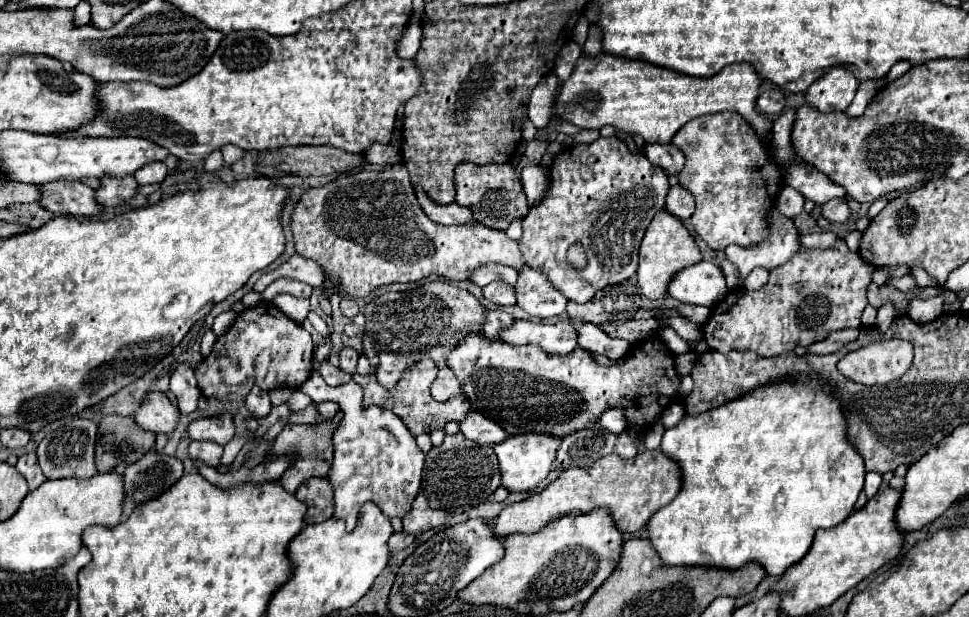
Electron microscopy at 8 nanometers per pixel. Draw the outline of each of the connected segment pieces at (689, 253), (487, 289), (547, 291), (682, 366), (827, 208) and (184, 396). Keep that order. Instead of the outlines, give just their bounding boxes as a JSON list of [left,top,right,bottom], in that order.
[[637,211,701,301],[483,281,515,305],[515,267,567,319],[677,353,695,375],[823,199,851,223],[169,363,201,415]]

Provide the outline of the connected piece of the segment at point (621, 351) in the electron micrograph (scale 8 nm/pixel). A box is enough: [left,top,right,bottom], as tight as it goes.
[579,323,627,359]

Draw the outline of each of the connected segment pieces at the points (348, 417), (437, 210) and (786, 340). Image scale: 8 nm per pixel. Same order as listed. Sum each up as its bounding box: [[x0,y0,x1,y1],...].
[[305,371,425,531],[415,187,477,225],[703,241,875,357]]

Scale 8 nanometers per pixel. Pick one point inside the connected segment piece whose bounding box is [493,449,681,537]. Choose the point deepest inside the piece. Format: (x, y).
(632, 490)

